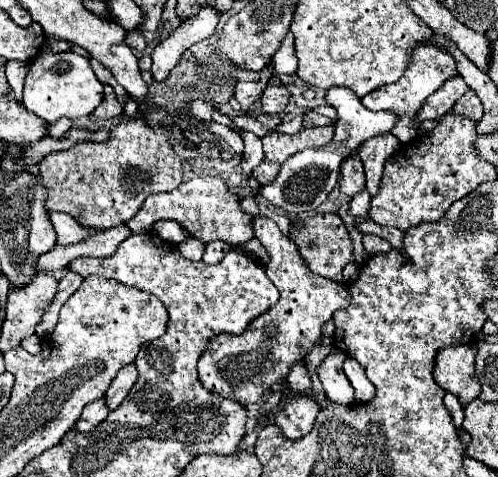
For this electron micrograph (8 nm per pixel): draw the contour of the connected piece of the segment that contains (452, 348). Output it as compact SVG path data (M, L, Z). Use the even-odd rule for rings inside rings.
M449 345L435 357L435 381L465 407L479 397L479 381L475 377L475 345Z

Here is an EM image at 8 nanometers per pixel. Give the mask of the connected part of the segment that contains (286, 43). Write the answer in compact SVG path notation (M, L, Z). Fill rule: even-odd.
M293 33L285 35L281 47L273 55L273 69L279 75L291 75L297 69L297 57L293 51Z

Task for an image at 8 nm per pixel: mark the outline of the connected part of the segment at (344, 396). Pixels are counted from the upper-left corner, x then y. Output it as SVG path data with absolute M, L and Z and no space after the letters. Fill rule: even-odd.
M341 349L331 351L317 367L317 375L329 401L351 405L355 401L355 389L351 387L349 379L343 373L343 359L345 353Z

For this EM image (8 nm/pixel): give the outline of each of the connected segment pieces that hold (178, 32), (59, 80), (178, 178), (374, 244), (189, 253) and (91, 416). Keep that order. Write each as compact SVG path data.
M207 7L207 11L199 11L195 17L183 21L167 39L163 39L153 49L153 67L151 75L155 81L165 81L171 69L179 63L181 55L195 43L211 37L219 23L217 11Z
M43 53L33 63L25 77L23 105L27 111L53 123L59 117L85 117L95 111L103 99L103 83L95 77L89 59L77 53Z
M141 119L121 121L113 125L109 129L109 139L105 143L77 143L77 147L71 147L69 151L51 153L41 161L39 167L41 183L47 189L45 207L51 211L67 213L83 227L97 231L105 231L121 223L127 223L149 195L173 191L179 183L182 183L182 174L181 159L173 151L169 137L154 131Z
M365 235L363 237L363 247L369 255L379 255L379 253L387 253L391 251L391 245L389 241L381 239L381 237L375 237L375 235Z
M189 237L189 239L179 243L179 251L183 253L183 257L193 259L193 261L201 261L203 249L205 249L205 245L199 239L193 239L193 237Z
M97 399L97 401L91 401L89 405L85 405L83 413L81 413L81 419L77 421L77 429L81 433L89 433L93 427L97 427L107 415L109 415L109 407L105 403L105 399Z

